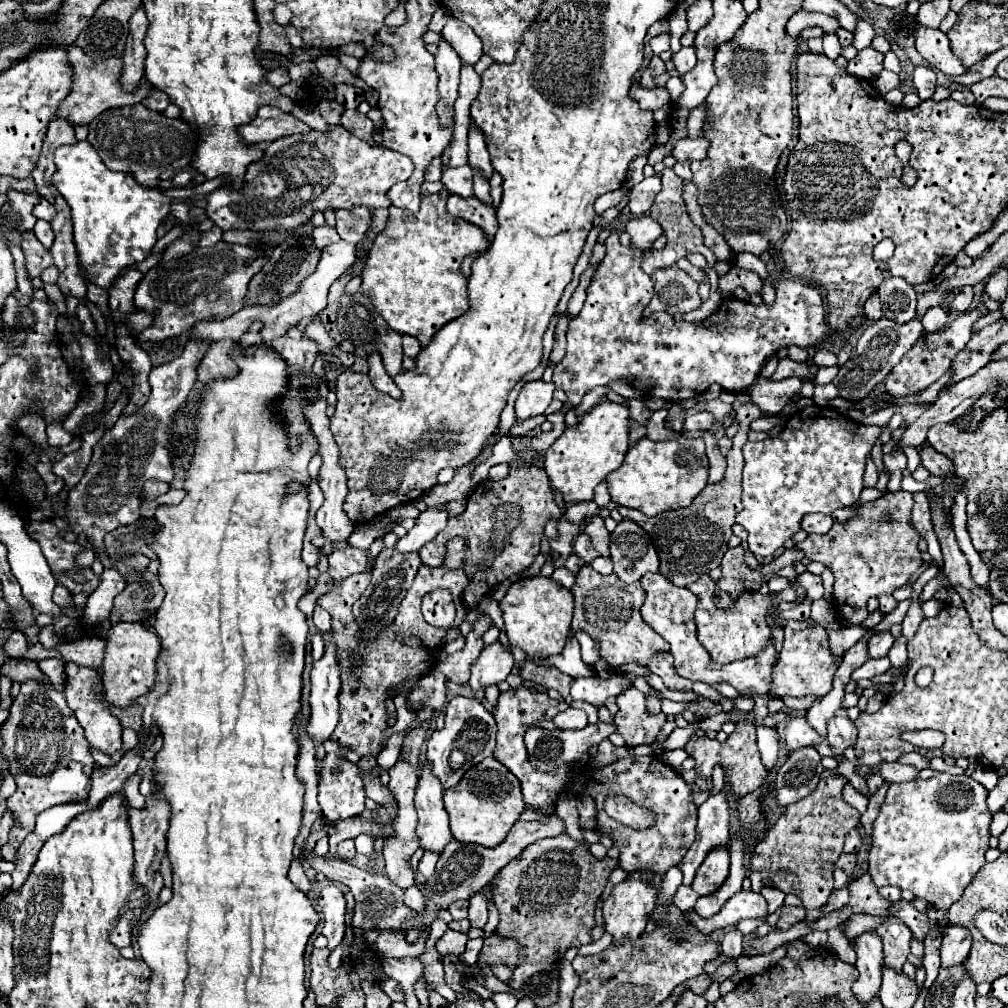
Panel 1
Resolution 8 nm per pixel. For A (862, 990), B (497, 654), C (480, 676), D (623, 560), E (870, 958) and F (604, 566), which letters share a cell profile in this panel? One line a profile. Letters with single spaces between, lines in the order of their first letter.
A E
B C
D
F

